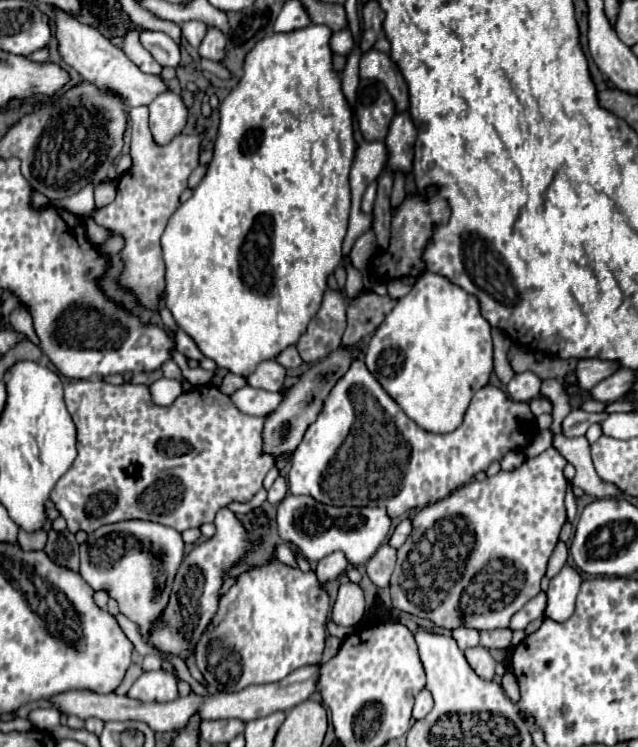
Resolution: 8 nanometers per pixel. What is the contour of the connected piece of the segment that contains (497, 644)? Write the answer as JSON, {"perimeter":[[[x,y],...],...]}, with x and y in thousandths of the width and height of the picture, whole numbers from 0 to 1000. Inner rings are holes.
{"perimeter":[[[773,842],[773,845],[751,845],[754,863],[760,869],[798,869],[801,866],[801,842]]]}

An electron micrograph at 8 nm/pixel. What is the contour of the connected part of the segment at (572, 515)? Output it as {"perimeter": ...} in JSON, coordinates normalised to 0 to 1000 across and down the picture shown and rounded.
{"perimeter":[[[893,644],[889,648],[889,657],[886,664],[889,696],[898,700],[904,693],[904,668],[898,660],[898,652]]]}

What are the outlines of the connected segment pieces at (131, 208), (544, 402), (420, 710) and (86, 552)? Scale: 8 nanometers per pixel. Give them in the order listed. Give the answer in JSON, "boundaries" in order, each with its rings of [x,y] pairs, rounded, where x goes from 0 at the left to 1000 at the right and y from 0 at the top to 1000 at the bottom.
{"boundaries":[[[[230,143],[202,146],[202,159],[208,224],[187,240],[183,266],[155,280],[146,293],[174,315],[190,315],[196,323],[196,331],[190,333],[193,363],[183,376],[215,398],[221,411],[249,416],[249,398],[259,392],[259,352],[249,320],[265,290],[281,277],[281,261],[293,253],[296,232],[312,221],[312,199],[321,178],[284,178],[265,194],[252,197],[237,183]]],[[[839,533],[829,538],[829,544],[839,558],[843,558],[851,553],[865,552],[865,541],[856,533]]],[[[663,922],[654,933],[650,933],[650,946],[647,946],[647,963],[663,963],[672,952],[679,949],[679,933],[669,922]]],[[[202,695],[149,708],[127,730],[127,772],[149,788],[161,788],[187,807],[187,818],[215,834],[221,850],[237,845],[268,794],[281,751],[290,746],[284,714],[240,697]]]]}

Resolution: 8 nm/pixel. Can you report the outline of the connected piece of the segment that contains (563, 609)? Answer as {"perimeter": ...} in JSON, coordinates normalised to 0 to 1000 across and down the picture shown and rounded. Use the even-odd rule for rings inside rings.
{"perimeter":[[[886,756],[861,780],[857,788],[857,815],[854,823],[867,831],[889,831],[901,818],[901,802],[911,786],[911,770],[895,759]]]}

